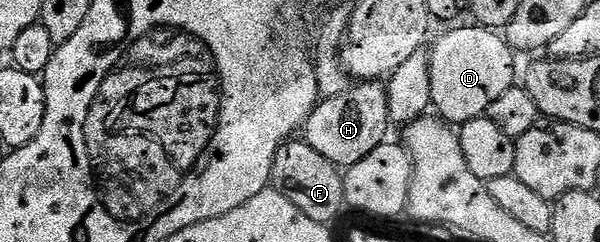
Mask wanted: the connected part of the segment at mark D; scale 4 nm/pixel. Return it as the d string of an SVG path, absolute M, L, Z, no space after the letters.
M479 26L471 27L472 28L456 28L453 32L446 33L433 48L430 48L430 55L428 57L428 61L430 62L430 94L432 95L432 108L438 113L439 119L452 126L459 126L465 124L467 120L476 120L479 116L485 115L490 106L490 102L494 102L500 95L506 94L506 90L510 90L517 83L515 60L517 57L514 55L514 49L508 45L507 39L505 39L499 31L490 28L481 28Z

